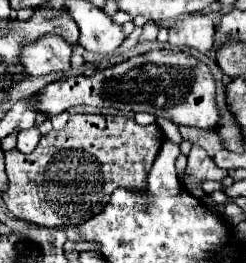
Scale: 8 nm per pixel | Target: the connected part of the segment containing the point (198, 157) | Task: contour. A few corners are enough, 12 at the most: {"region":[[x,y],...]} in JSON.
{"region":[[200,145],[190,149],[186,189],[198,199],[204,179],[220,181],[228,175],[216,167],[212,157]]}

